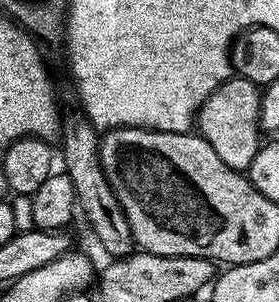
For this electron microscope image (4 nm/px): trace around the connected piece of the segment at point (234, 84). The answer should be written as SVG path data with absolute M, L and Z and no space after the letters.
M235 74L232 75L230 80L226 80L220 88L213 90L213 94L209 94L209 98L200 106L197 113L198 135L203 136L205 142L209 142L209 146L213 146L213 150L217 150L217 158L221 158L221 162L225 162L225 166L229 166L235 172L246 173L247 167L253 162L253 154L257 154L261 143L261 129L259 127L260 95L261 88L258 85L247 81L243 76Z

